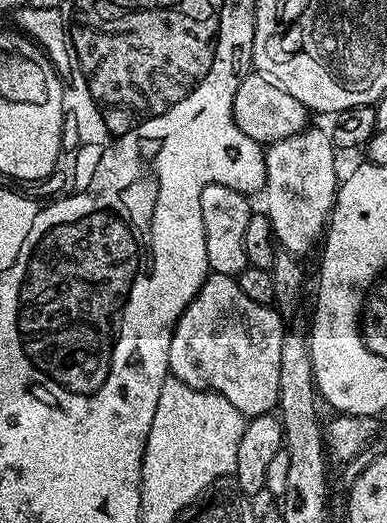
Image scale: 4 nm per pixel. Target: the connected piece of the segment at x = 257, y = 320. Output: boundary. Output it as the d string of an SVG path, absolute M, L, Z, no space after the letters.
M211 273L203 280L203 285L197 291L195 298L189 303L189 307L185 307L185 311L173 331L173 343L169 343L170 376L176 377L178 381L183 381L195 389L209 389L213 393L220 393L222 397L229 399L229 403L233 403L233 407L237 407L237 411L241 411L243 416L248 419L271 413L279 404L279 388L281 387L281 343L283 342L285 332L285 326L283 325L285 325L285 321L284 318L280 317L279 310L269 305L253 303L253 299L248 299L245 291L241 291L241 287L236 278L226 277L220 273Z

